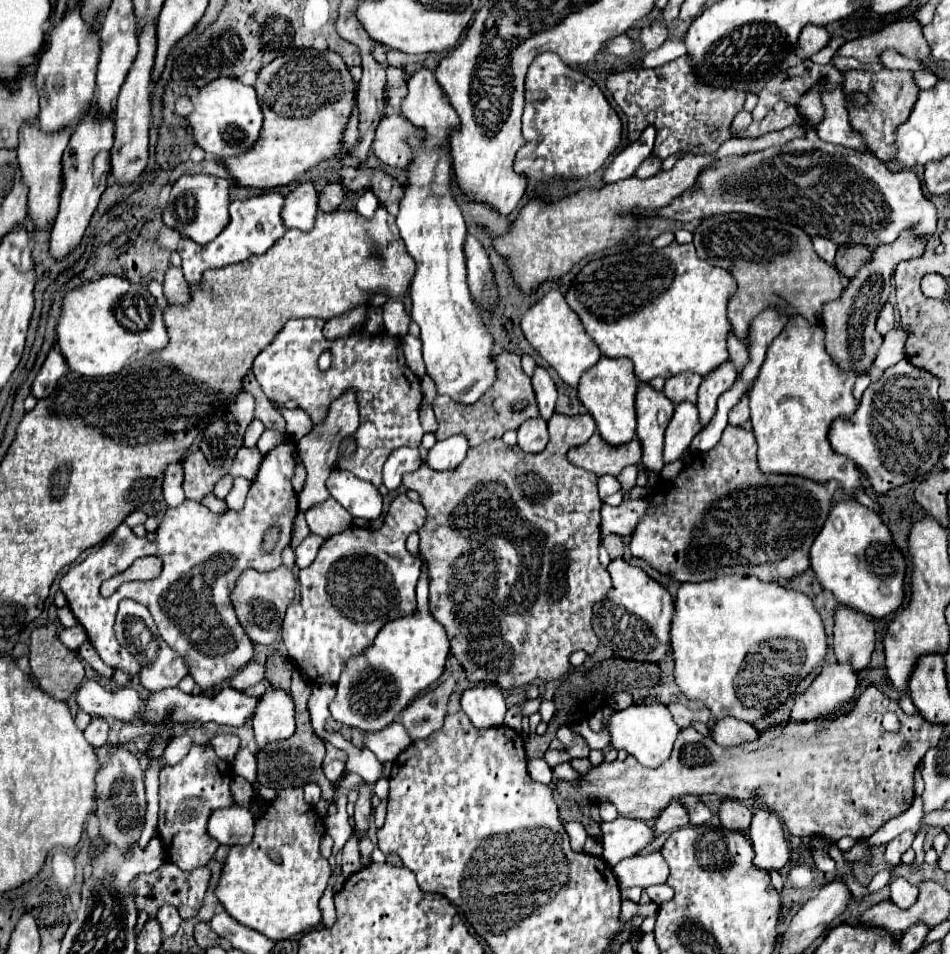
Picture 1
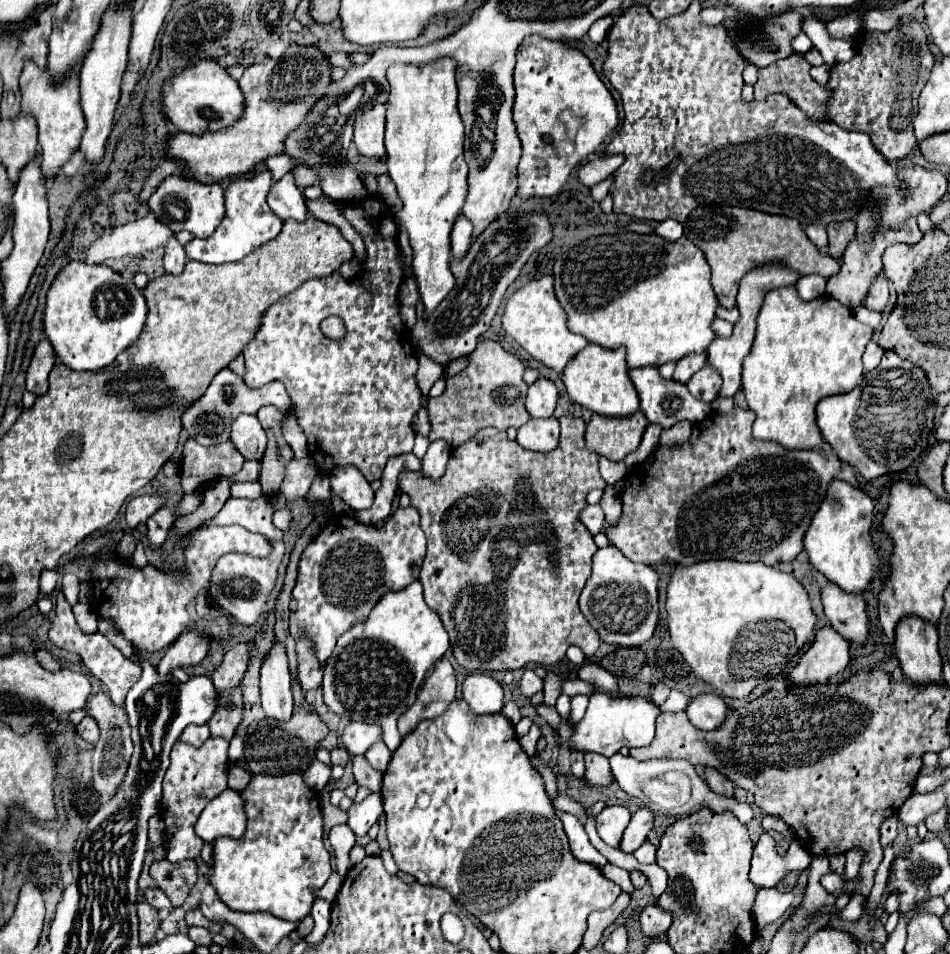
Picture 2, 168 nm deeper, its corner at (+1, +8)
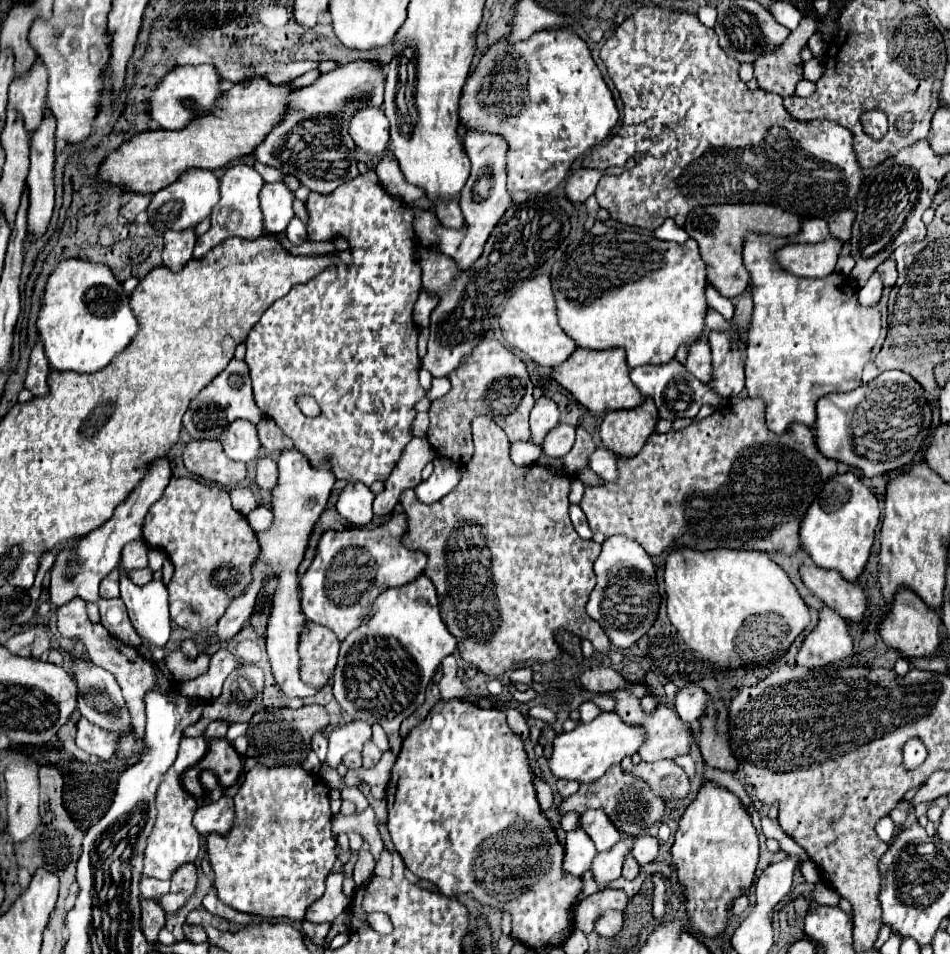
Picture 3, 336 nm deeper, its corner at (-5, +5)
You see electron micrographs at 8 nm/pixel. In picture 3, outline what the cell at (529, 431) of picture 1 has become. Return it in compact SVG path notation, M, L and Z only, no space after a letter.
M558 425L558 429L552 429L546 435L542 451L550 457L564 457L572 449L572 445L574 445L574 427Z

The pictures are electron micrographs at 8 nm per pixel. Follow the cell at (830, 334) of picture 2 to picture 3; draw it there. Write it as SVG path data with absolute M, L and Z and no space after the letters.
M806 219L794 237L746 233L744 267L750 273L754 313L748 329L748 397L766 401L768 429L784 433L792 423L814 427L816 401L828 393L860 387L860 373L880 335L880 309L862 307L850 277L832 273L824 279L796 277L776 261L776 251L790 243L818 243L830 237L824 219Z

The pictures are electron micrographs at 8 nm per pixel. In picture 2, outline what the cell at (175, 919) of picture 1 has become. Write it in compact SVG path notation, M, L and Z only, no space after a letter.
M158 888L146 890L146 892L144 892L144 898L146 898L146 902L148 902L150 906L154 906L156 910L162 910L162 908L168 908L168 910L172 910L170 898L168 898L168 896L166 896L162 890L158 890Z

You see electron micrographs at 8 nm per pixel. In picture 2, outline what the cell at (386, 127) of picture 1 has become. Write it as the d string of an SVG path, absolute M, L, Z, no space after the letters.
M374 104L370 110L362 112L356 118L354 144L360 154L386 158L384 120L386 120L386 106L384 104Z

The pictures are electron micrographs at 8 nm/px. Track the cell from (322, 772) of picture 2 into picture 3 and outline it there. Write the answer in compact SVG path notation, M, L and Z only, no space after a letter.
M350 721L346 725L334 727L330 731L330 747L328 747L328 763L338 767L342 757L350 749L362 749L362 745L370 739L372 731L366 721Z

